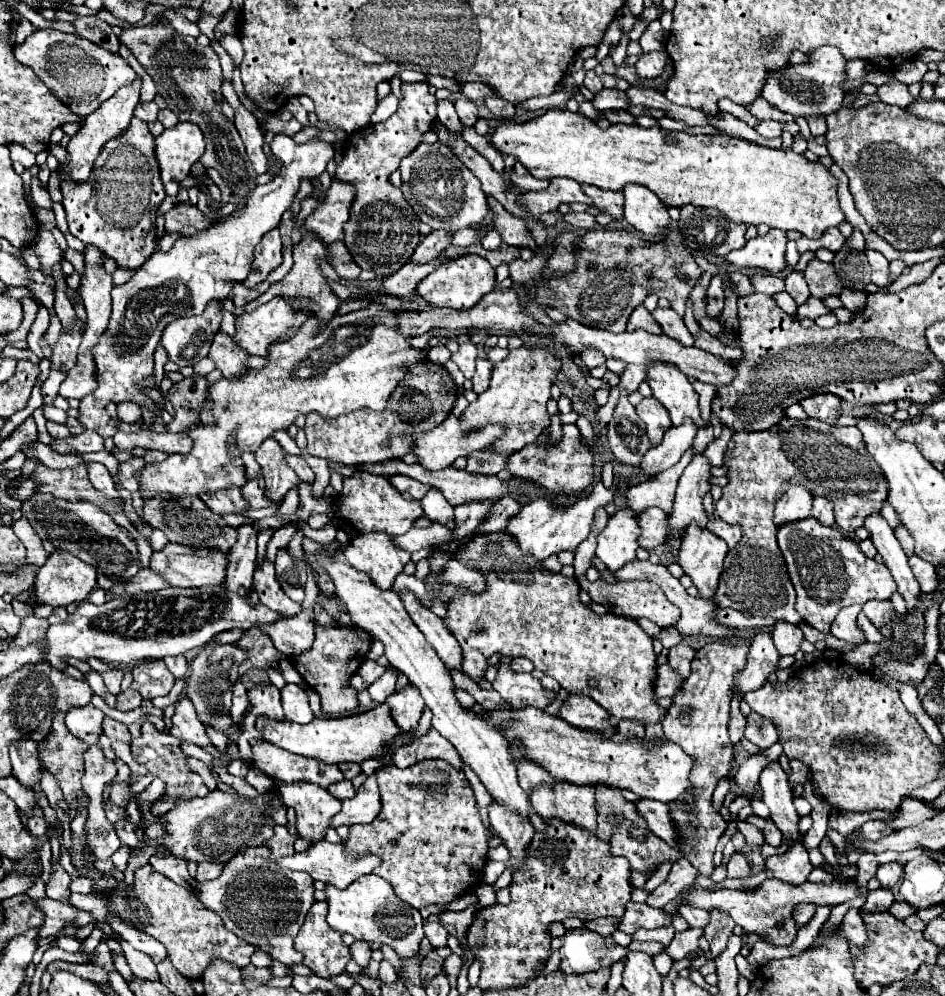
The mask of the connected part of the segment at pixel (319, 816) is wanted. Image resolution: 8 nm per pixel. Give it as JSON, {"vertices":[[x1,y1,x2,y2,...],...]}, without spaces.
{"vertices":[[282,782,276,784,276,788,282,802,296,810,298,834,308,842,322,840,330,818,340,812,340,800,312,782]]}

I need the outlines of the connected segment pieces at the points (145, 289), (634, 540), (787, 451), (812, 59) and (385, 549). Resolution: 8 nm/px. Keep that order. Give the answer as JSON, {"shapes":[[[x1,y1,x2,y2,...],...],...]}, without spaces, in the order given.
{"shapes":[[[274,136,270,148,284,166,274,180,256,186,242,212,230,214,222,224,214,224,192,238,178,238,168,252,156,250,142,268,136,270,132,280,114,286,110,324,92,350,98,368,98,388,80,400,78,420,84,422,86,428,92,428,104,438,116,434,116,420,106,412,108,402,116,404,120,400,134,400,156,410,156,404,138,390,138,386,154,388,154,348,164,326,168,326,174,318,202,314,212,300,222,300,232,292,234,280,246,280,254,246,266,232,278,226,284,210,292,206,300,180,318,178,326,170,326,164,334,158,334,144,324,140,296,144,288,136]],[[622,508,610,516,606,528,598,534,596,556,610,568,618,570,636,558,640,538,638,514,632,508]],[[782,418,776,426,762,432,734,432,728,442,724,464,728,466,726,476,730,478,730,484,724,486,724,494,716,502,716,516,724,522,740,524,744,536,724,560,714,602,742,614,798,625,802,618,794,607,796,592,776,544,776,526,772,524,774,504,784,494,784,486,788,482,802,482,814,496,826,496,834,502,844,500,850,494,878,492,878,496,874,496,874,506,872,496,860,498,860,504,834,504,836,528,844,534,852,534,864,524,864,518,872,508,874,512,880,512,882,502,888,496,886,480,874,458,866,452,862,434,856,426,834,428,832,432,832,426,818,418,804,418,798,422]],[[822,46,806,54,806,62,802,64,786,64,780,70,770,70,766,82,762,86,762,98,776,106,782,112,792,116,814,116,814,114,830,114,836,112,844,98,844,82,846,82,846,58,834,46]],[[384,532,360,534,352,538,344,556,352,568,370,574,382,590,392,586,396,574,400,574,404,564,410,560,410,552,392,546,392,536]]]}

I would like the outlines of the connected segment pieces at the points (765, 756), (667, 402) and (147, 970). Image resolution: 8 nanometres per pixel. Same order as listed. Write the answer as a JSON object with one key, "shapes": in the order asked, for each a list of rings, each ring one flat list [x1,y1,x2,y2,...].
{"shapes":[[[777,742,770,747,770,749,766,749,757,755,750,756,743,764,740,765,735,775,735,782,743,790,743,796,753,795,755,785,759,782,761,771,770,762,778,761,782,753,782,745]],[[648,362,646,382,666,410,670,412,672,424,678,426,682,418,692,418,698,426,704,426,698,410,698,394,692,388,692,382,672,364,664,362]],[[122,942,122,948,124,948,124,956,126,956,126,960,136,976,140,976,142,980,158,980,160,974,156,970,154,960,148,954,134,950,128,942]]]}

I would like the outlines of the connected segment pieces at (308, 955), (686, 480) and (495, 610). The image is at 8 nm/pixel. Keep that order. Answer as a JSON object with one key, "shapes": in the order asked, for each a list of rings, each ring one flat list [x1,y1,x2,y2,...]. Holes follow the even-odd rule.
{"shapes":[[[314,902,294,938,294,948,304,954,304,964,322,978,342,974,352,958,340,932,328,926,326,914,328,902]],[[702,452,692,456,676,488,674,512,670,514,670,526,668,526,668,540,674,538,674,534,680,536,684,526,688,526,692,520,700,528,706,526,708,520,702,506,702,498,710,490,710,480,712,480,710,470,712,470,712,464]],[[488,532,488,534,474,534,472,540,458,546,456,550,442,552,432,550,428,556,430,572,440,574,444,570,444,562,448,558,460,558,460,562,468,562,476,566,484,578,488,578,488,590,484,594,456,594,452,602,446,604,448,612,442,618,444,626,452,632,452,636,460,642,462,648,462,672,472,680,482,680,488,668,488,658,494,654,502,656,524,656,528,658,534,668,558,680,562,688,570,694,582,694,596,700,602,708,606,708,612,716,612,724,616,726,622,718,638,718,644,724,660,722,666,714,654,700,652,684,656,678,656,654,652,650,652,638,640,628,640,624,632,618,616,616,612,612,598,616,590,608,586,608,578,598,578,582,574,578,564,576,562,572,550,572,542,568,542,562,536,562,532,554,524,554,516,546,516,538,508,532],[588,680,596,680,598,686,592,688]]]}

